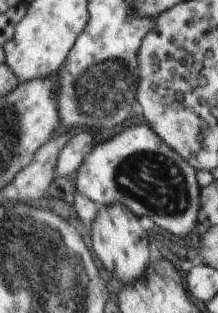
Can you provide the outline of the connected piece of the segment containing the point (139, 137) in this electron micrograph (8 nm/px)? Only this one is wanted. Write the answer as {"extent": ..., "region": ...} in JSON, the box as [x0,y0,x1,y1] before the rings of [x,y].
{"extent":[74,124,200,236],"region":[[[133,124],[120,130],[114,137],[99,142],[86,154],[83,162],[76,170],[74,188],[78,193],[92,200],[96,205],[121,203],[129,207],[133,214],[149,216],[161,228],[175,236],[185,236],[191,228],[195,228],[196,214],[200,208],[200,194],[197,194],[197,182],[193,174],[193,166],[185,162],[181,155],[162,140],[149,125]]]}

